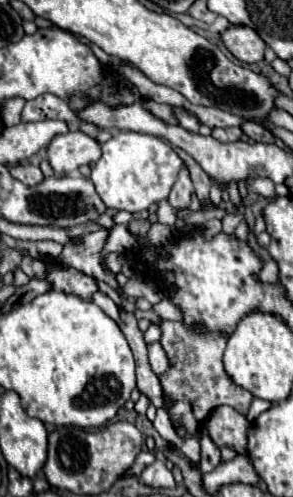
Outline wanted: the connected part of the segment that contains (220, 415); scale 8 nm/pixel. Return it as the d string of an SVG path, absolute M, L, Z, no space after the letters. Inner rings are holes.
M217 407L207 419L207 433L217 447L231 447L239 455L247 455L249 421L233 407Z

